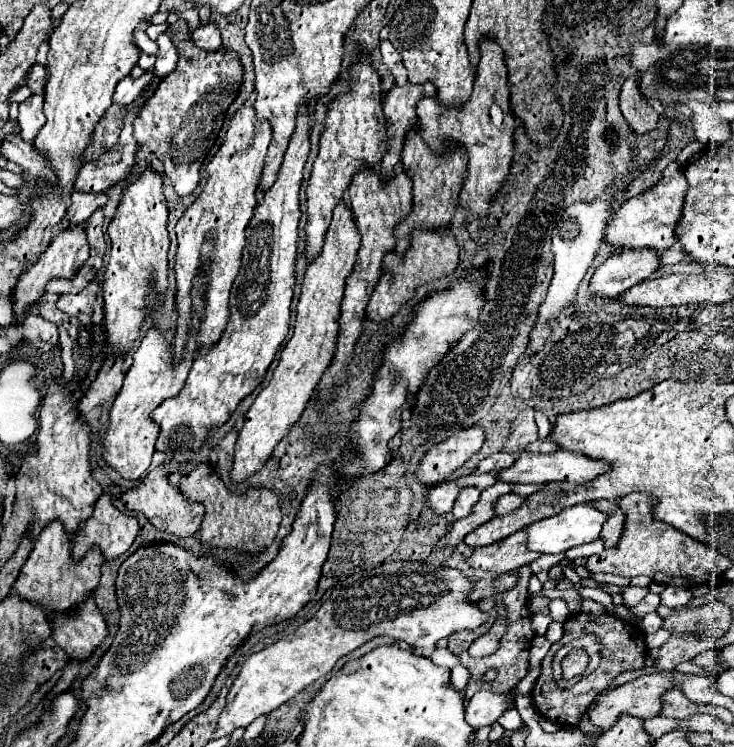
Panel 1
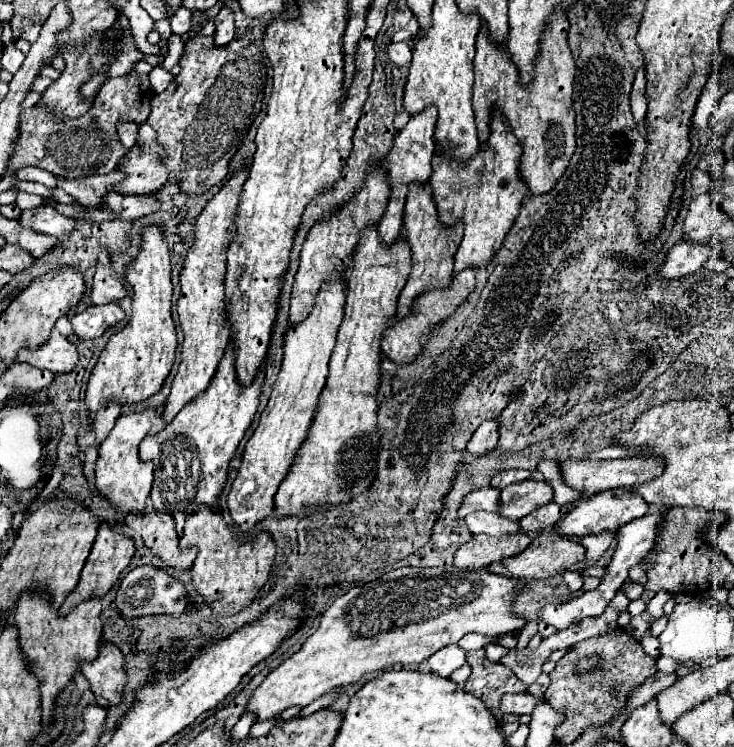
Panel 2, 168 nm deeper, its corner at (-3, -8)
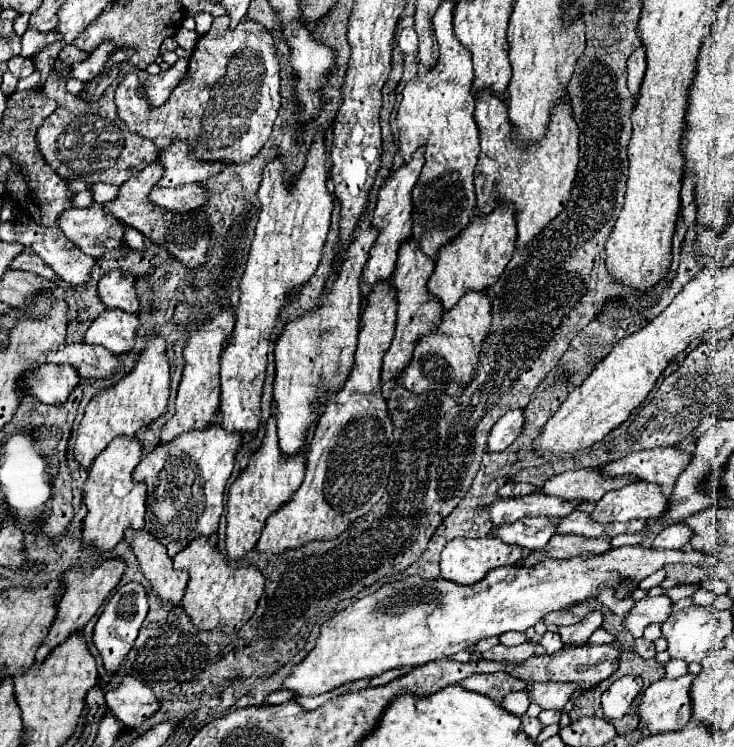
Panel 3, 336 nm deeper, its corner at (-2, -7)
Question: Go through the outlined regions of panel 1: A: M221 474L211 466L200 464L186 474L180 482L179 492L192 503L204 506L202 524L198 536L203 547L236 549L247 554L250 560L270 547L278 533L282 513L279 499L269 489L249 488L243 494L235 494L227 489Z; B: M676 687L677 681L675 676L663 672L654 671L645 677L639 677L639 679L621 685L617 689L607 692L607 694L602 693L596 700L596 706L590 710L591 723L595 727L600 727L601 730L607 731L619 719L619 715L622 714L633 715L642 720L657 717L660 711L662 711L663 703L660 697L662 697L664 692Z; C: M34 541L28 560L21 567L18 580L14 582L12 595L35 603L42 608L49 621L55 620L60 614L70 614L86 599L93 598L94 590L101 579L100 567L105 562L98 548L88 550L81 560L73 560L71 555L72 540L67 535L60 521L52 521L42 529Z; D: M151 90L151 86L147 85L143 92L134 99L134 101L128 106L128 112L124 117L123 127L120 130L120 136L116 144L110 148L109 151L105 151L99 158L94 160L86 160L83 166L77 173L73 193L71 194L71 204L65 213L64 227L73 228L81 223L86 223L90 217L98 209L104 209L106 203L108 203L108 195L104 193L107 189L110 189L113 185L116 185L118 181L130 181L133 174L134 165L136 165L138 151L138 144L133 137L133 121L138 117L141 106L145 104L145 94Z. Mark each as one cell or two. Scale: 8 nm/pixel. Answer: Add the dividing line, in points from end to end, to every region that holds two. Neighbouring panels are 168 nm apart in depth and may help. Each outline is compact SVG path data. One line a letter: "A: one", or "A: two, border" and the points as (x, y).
A: one
B: one
C: one
D: two, border (73, 190), (88, 192), (103, 192)

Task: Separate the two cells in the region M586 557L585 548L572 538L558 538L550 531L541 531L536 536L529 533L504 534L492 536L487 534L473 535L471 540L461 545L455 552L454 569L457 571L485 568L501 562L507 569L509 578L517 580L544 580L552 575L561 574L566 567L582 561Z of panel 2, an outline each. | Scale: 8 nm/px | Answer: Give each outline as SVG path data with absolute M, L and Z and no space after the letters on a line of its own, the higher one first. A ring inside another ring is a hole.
M541 531L518 555L502 559L509 578L544 580L561 574L566 567L582 561L585 548L572 538L558 538L550 531Z
M524 532L499 536L473 535L455 552L452 564L457 571L485 568L495 561L518 555L528 547L532 538L531 534Z

